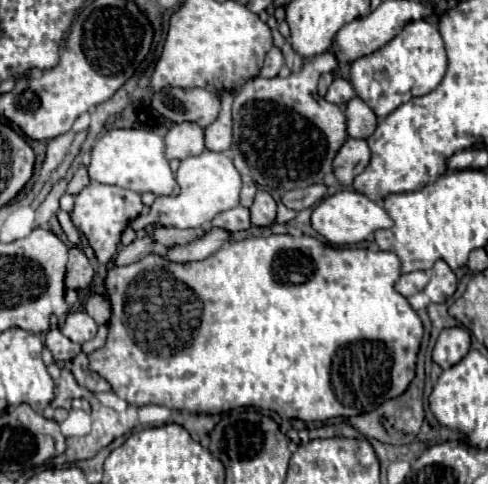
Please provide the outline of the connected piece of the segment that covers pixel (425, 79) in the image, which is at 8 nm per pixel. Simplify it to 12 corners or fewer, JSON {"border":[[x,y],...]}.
{"border":[[407,23],[351,63],[355,93],[385,119],[447,71],[437,24]]}

